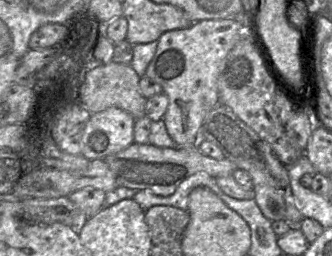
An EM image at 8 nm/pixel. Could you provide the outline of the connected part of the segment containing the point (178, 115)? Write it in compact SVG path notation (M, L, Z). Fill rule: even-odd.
M234 18L200 20L188 28L166 31L158 38L156 52L144 75L160 84L168 97L168 107L162 120L178 147L198 147L203 120L219 104L218 77L222 65L238 40L238 22Z

